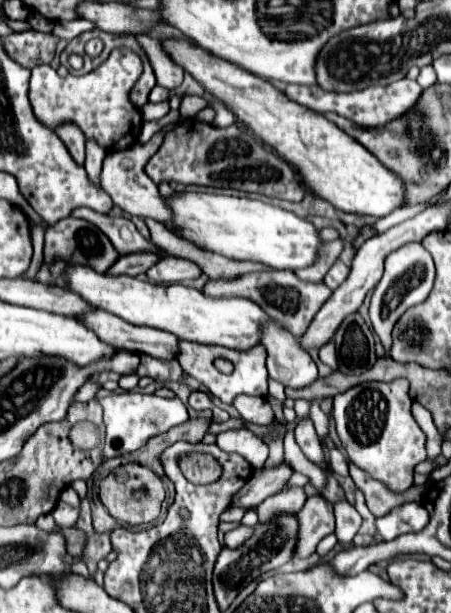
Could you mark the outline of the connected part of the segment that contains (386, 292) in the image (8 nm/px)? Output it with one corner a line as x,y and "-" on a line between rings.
417,241
405,243
405,247
399,247
397,251
391,251
385,257
385,273
373,291
369,317
371,317
375,333
381,337
381,341
385,345
387,355
389,355
389,347
391,347
391,329
393,329
395,321
401,317
401,313
407,307
413,307
427,299
427,295
433,287
433,279
435,279
433,259
429,257
427,249

